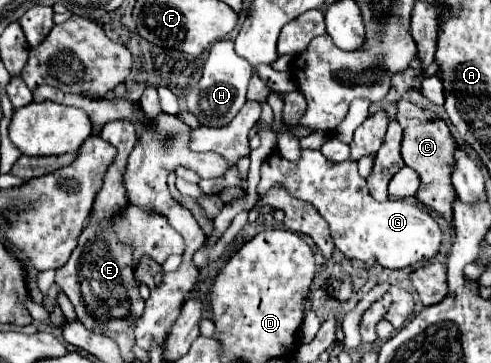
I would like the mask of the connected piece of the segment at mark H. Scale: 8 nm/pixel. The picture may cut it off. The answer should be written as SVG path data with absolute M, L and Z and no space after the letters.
M218 40L210 48L200 82L186 94L188 112L192 112L198 118L198 122L208 128L222 128L224 124L230 124L230 120L240 112L240 108L246 102L246 88L250 82L250 74L252 66L234 52L234 42Z

